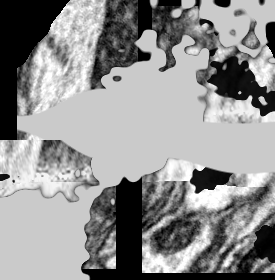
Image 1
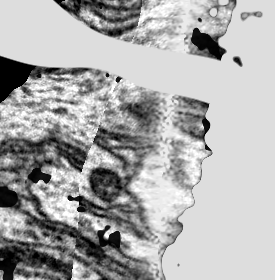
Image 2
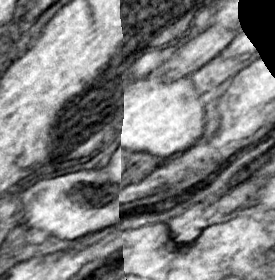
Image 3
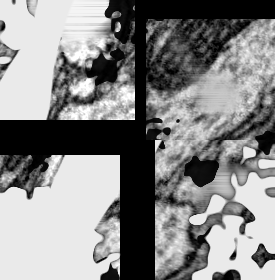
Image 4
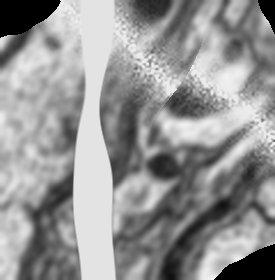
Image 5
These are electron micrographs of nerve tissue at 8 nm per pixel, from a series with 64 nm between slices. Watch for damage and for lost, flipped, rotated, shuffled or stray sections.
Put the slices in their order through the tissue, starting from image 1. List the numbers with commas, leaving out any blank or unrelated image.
1, 4, 3, 2, 5

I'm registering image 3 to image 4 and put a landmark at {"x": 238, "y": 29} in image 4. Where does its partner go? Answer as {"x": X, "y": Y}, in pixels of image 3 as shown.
{"x": 102, "y": 66}

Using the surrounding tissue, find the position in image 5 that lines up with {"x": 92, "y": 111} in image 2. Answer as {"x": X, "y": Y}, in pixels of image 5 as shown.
{"x": 20, "y": 166}

